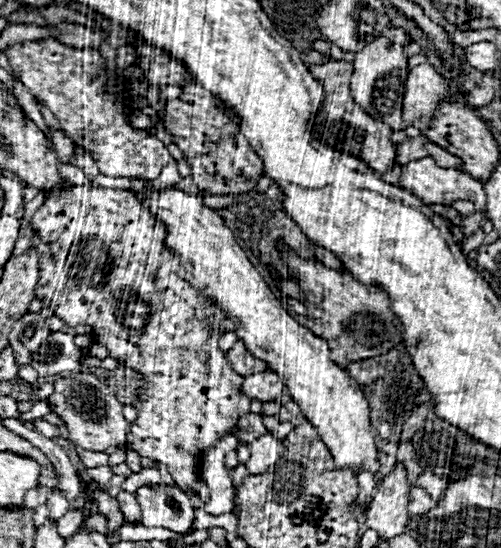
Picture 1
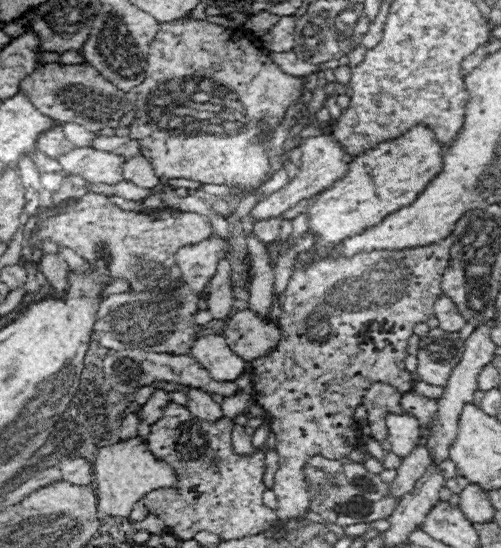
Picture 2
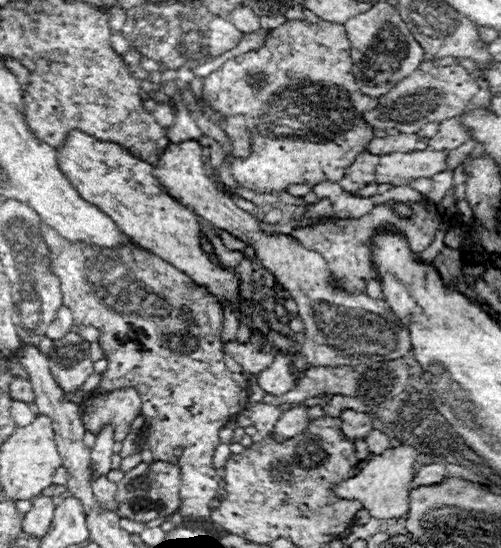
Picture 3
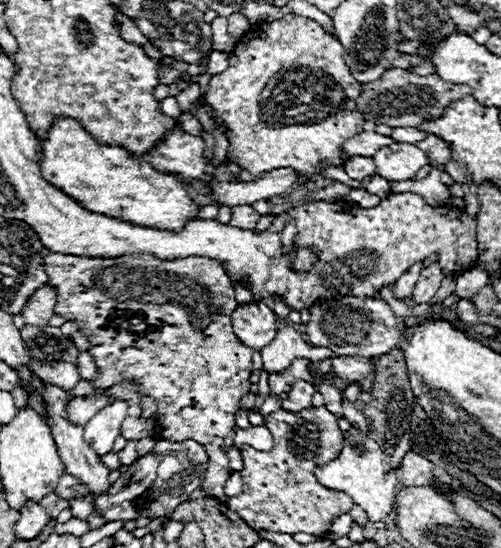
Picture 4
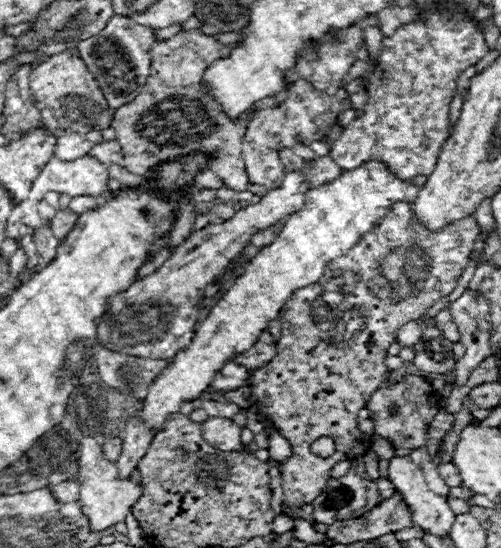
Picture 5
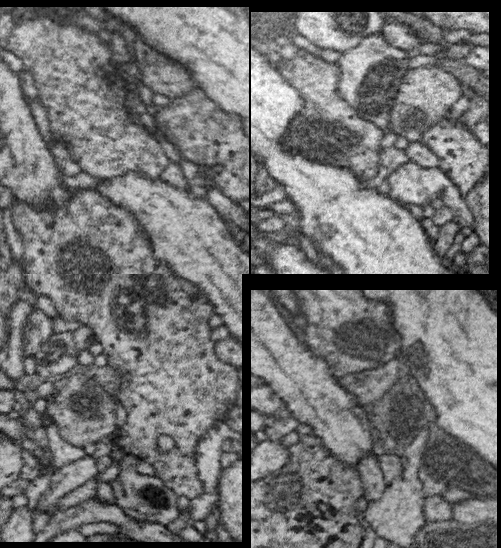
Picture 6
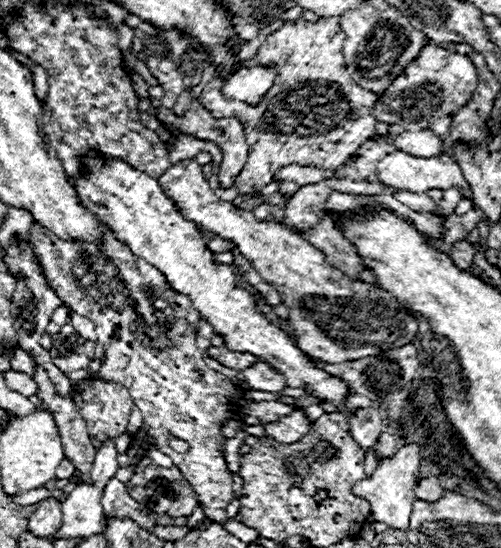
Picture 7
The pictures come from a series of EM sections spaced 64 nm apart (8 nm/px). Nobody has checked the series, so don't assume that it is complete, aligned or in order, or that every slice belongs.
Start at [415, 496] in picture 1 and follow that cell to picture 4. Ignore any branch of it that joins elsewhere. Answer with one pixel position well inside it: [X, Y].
[416, 471]

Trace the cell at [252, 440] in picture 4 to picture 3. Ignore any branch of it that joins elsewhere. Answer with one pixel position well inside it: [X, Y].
[260, 414]

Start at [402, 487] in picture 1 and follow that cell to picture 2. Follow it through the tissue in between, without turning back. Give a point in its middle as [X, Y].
[124, 473]

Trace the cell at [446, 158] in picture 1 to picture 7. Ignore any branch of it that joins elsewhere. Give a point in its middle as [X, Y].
[424, 143]

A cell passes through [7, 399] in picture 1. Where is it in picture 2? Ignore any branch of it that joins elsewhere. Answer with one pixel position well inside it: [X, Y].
[488, 377]

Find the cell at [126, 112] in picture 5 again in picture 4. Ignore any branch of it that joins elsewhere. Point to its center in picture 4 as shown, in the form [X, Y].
[286, 93]

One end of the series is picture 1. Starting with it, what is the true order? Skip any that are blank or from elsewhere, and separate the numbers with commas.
1, 6, 5, 7, 3, 2, 4

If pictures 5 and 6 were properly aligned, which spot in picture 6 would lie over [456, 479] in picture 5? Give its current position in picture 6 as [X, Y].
[27, 469]

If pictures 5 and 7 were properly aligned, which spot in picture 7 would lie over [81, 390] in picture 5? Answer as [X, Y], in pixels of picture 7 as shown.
[432, 387]

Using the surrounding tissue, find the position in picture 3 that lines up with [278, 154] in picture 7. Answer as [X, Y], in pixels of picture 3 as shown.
[288, 160]

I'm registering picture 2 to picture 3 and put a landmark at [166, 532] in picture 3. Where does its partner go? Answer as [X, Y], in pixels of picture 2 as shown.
[326, 539]

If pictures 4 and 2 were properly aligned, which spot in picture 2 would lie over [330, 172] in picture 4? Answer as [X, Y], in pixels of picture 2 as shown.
[176, 178]

